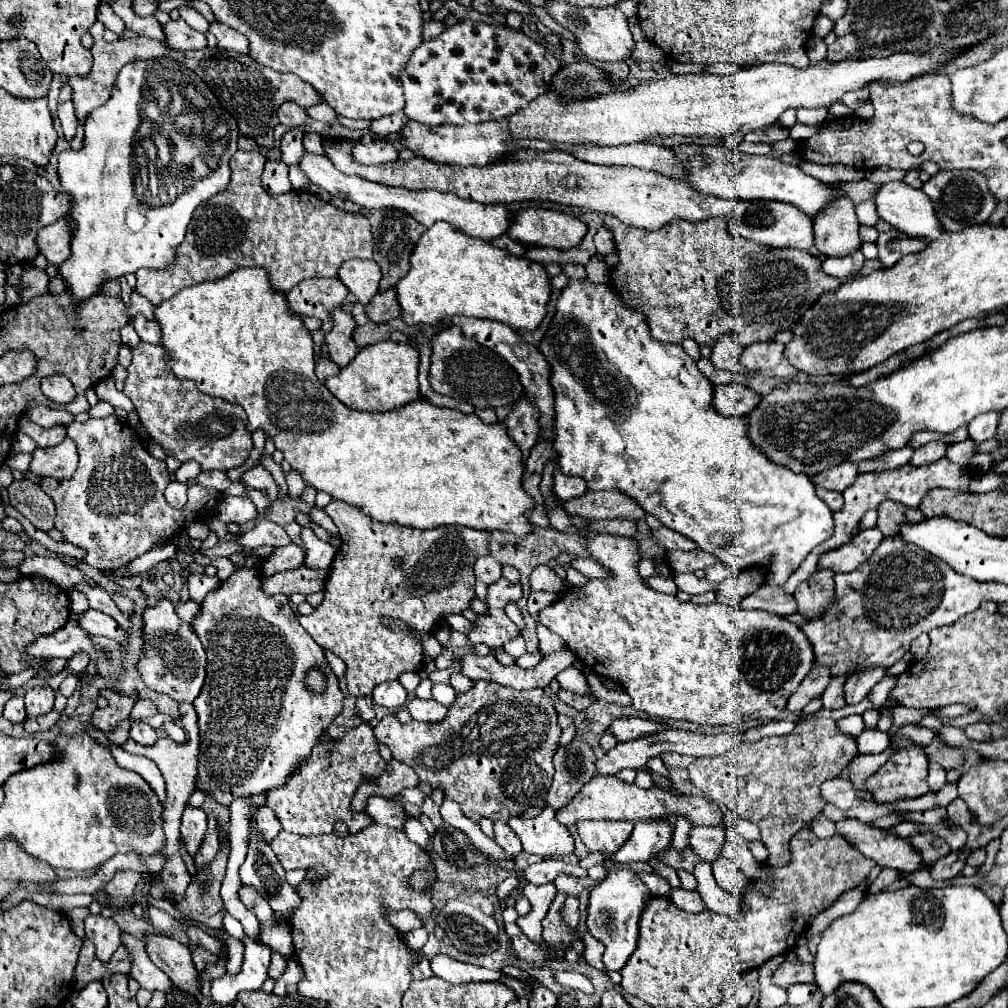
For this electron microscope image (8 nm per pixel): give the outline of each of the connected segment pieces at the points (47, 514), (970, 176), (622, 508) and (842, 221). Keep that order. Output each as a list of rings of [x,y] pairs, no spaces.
[[[21,480],[21,482],[13,482],[7,490],[9,490],[11,506],[19,510],[23,516],[27,516],[35,528],[45,532],[53,528],[55,506],[39,484]]]
[[[941,170],[939,174],[931,176],[929,182],[923,184],[923,192],[931,198],[935,212],[947,232],[959,232],[971,224],[985,224],[997,206],[997,200],[989,192],[987,178],[975,170]]]
[[[619,490],[607,492],[585,492],[585,496],[563,502],[567,516],[577,516],[583,520],[603,520],[603,518],[621,518],[621,520],[641,520],[645,516],[629,496]]]
[[[839,194],[813,218],[813,228],[815,248],[825,256],[849,256],[861,248],[855,206],[845,194]]]

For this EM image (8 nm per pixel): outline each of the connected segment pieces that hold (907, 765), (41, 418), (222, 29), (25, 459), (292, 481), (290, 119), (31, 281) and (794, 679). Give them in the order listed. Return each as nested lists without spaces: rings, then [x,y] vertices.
[[[917,744],[895,752],[887,764],[867,780],[877,802],[895,802],[901,798],[919,798],[929,792],[927,780],[927,757]]]
[[[35,406],[27,412],[27,418],[43,428],[51,428],[51,426],[69,426],[73,422],[73,414],[69,414],[67,410],[51,410],[47,406]]]
[[[211,24],[209,32],[217,38],[217,46],[219,48],[231,50],[231,52],[241,52],[241,54],[249,52],[247,38],[243,34],[237,34],[233,28],[229,28],[225,24]]]
[[[19,452],[19,454],[9,454],[9,460],[7,460],[7,466],[11,468],[11,470],[21,470],[21,472],[27,472],[29,470],[29,462],[31,462],[31,456],[29,454],[23,454],[23,452]]]
[[[291,470],[291,472],[287,474],[287,486],[289,486],[289,496],[291,496],[293,500],[299,500],[299,498],[301,498],[301,492],[303,492],[303,488],[305,488],[305,482],[301,480],[301,476],[299,476],[295,470]]]
[[[283,102],[277,110],[277,116],[279,116],[279,122],[287,128],[297,128],[307,120],[305,108],[295,102]]]
[[[23,270],[21,272],[21,290],[19,290],[19,298],[23,302],[29,302],[33,296],[39,296],[39,294],[45,294],[47,292],[47,284],[49,284],[49,278],[43,270]]]
[[[587,534],[591,558],[613,570],[611,578],[591,578],[583,588],[571,586],[563,598],[539,612],[539,620],[563,638],[565,646],[597,676],[609,678],[631,696],[631,708],[653,718],[687,720],[701,726],[729,726],[743,720],[777,720],[789,696],[815,664],[813,648],[801,628],[763,610],[735,610],[727,604],[697,606],[653,592],[637,574],[637,550],[631,538]]]

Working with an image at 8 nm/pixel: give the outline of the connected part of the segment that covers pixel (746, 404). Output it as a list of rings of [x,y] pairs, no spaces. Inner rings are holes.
[[[743,382],[717,384],[713,388],[713,408],[723,416],[747,416],[761,396]]]

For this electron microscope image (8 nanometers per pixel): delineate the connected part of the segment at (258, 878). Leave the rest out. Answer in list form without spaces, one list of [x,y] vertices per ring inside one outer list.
[[[253,806],[253,808],[251,808],[251,814],[249,814],[249,850],[247,850],[247,858],[245,858],[243,866],[241,866],[241,880],[243,880],[243,884],[249,884],[249,886],[253,886],[253,888],[259,888],[259,892],[267,898],[269,906],[271,906],[275,912],[279,912],[279,914],[283,916],[283,920],[289,920],[291,912],[295,912],[295,908],[299,906],[301,898],[299,898],[299,894],[295,892],[295,886],[289,886],[289,884],[285,882],[285,870],[283,870],[283,866],[279,864],[279,860],[277,860],[277,856],[273,854],[271,846],[269,846],[269,844],[265,842],[265,838],[261,836],[261,830],[255,828],[253,822],[255,822],[257,810],[259,810],[259,806]]]

